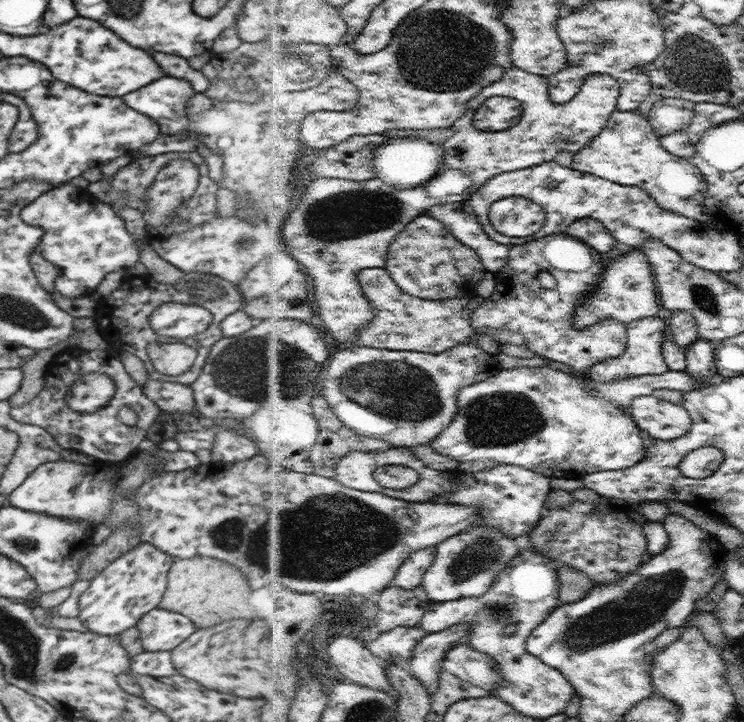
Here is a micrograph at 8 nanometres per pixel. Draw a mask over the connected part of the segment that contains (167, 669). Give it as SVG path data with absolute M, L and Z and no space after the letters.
M144 651L131 657L131 672L136 675L169 677L177 674L171 651Z

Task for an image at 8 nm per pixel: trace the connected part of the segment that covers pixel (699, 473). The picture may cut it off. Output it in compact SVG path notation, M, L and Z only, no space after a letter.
M715 446L696 448L683 462L683 473L695 479L705 479L712 476L724 460L724 453Z

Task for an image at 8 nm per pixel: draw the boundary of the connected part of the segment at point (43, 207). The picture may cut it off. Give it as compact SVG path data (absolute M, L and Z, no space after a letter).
M65 183L56 185L27 204L18 216L23 223L44 229L35 252L56 267L54 291L66 300L90 296L109 272L130 268L139 259L136 239L126 231L116 208L87 189Z

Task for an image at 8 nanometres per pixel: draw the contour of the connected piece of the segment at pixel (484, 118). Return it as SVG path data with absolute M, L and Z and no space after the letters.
M495 96L481 106L475 116L475 125L483 131L508 130L523 121L525 109L517 98Z

